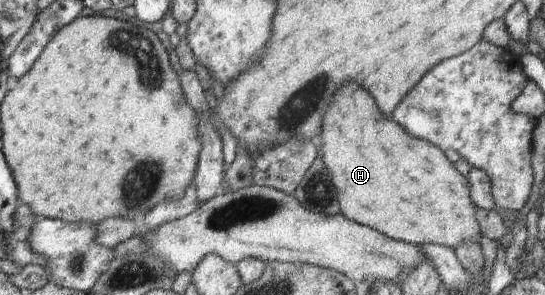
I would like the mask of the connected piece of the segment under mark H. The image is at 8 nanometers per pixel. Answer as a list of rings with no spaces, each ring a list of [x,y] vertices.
[[[348,83],[336,91],[336,97],[332,97],[322,121],[322,133],[318,133],[322,142],[319,155],[330,173],[340,212],[346,219],[414,246],[432,243],[454,250],[468,239],[470,243],[479,243],[481,231],[475,218],[477,207],[470,199],[468,178],[458,173],[442,149],[410,135],[391,117],[384,115],[372,97],[364,89],[356,87],[356,83]]]

